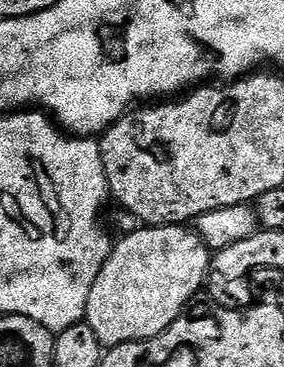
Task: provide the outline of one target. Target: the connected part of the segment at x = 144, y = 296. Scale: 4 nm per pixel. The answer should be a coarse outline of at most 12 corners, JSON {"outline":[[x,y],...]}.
{"outline":[[184,225],[113,246],[84,319],[106,349],[161,335],[210,275]]}

